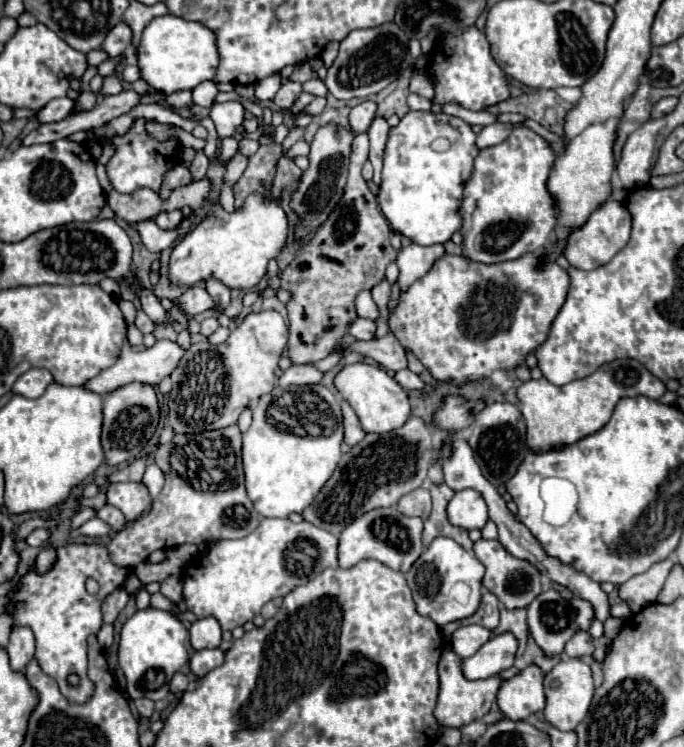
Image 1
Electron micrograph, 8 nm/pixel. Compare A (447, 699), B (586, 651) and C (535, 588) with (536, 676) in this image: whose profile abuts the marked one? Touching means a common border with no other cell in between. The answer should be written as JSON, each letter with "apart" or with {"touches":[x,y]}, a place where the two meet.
{"A":{"touches":[497,692]},"B":"apart","C":"apart"}

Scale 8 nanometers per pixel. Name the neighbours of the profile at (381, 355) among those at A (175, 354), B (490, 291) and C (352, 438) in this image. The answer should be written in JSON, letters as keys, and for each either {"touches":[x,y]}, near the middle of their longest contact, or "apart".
{"A":"apart","B":{"touches":[398,339]},"C":"apart"}

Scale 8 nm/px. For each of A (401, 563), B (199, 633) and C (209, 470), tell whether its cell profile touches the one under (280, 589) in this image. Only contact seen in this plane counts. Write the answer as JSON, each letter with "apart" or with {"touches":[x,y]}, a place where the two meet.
{"A":{"touches":[337,552]},"B":{"touches":[215,619]},"C":{"touches":[240,537]}}

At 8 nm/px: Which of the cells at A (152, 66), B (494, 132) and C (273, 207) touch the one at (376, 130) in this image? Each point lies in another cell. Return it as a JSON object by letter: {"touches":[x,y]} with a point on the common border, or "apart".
{"A":"apart","B":"apart","C":"apart"}

